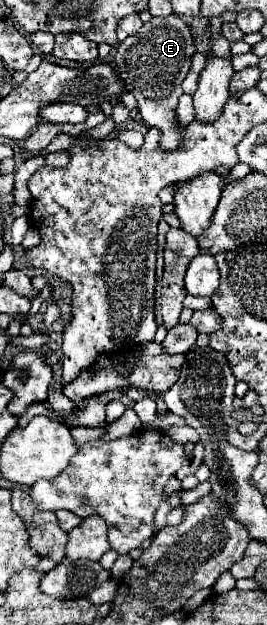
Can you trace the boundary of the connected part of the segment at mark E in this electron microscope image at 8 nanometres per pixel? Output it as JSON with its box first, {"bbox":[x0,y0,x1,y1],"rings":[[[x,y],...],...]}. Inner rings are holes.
{"bbox":[112,16,196,150],"rings":[[[154,16],[136,34],[128,36],[116,46],[112,64],[126,84],[126,90],[134,94],[142,120],[148,126],[158,126],[162,130],[160,146],[164,150],[174,150],[180,146],[182,134],[180,126],[176,124],[174,110],[182,94],[180,84],[190,70],[194,52],[196,48],[190,28],[178,16]]]}

